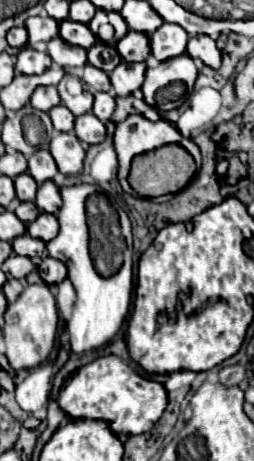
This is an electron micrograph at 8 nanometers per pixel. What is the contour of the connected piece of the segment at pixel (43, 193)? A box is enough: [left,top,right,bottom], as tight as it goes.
[35,181,61,213]

